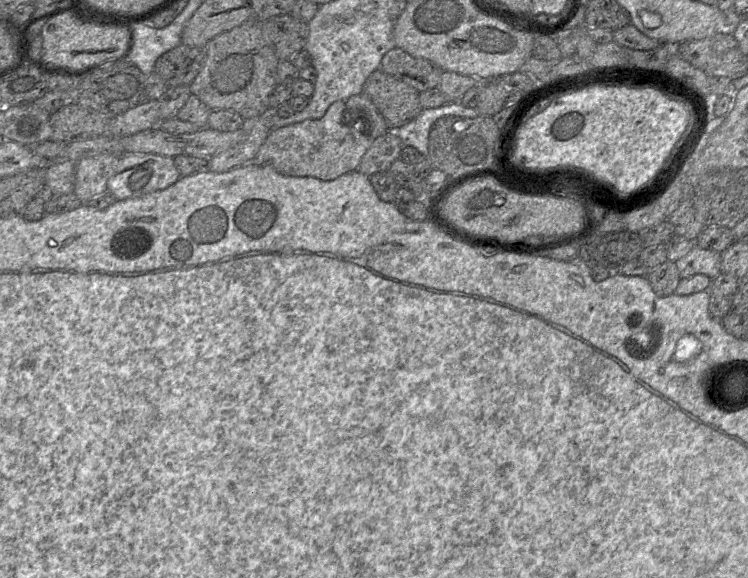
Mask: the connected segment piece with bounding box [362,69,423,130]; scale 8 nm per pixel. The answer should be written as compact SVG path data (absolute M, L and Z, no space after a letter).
M380 69L374 71L368 77L364 84L362 93L366 94L371 99L384 117L388 124L388 130L398 129L399 127L409 123L423 110L419 100L420 93L417 90L402 80L384 73Z

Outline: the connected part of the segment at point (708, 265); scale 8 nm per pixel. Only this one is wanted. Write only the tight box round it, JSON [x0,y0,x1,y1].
[676,246,721,280]

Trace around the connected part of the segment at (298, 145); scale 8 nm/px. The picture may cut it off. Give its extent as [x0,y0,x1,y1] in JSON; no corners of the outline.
[251,100,375,181]

